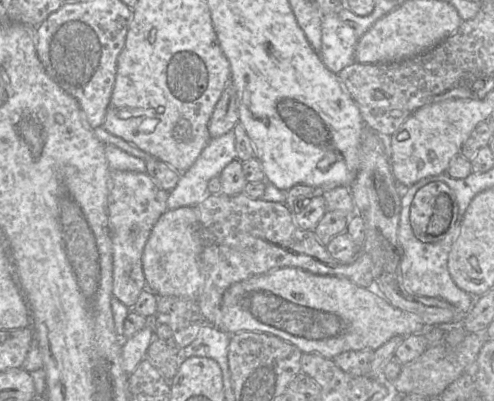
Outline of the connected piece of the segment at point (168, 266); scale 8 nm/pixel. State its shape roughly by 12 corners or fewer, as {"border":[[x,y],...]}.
{"border":[[196,207],[158,219],[142,255],[157,296],[198,299]]}

